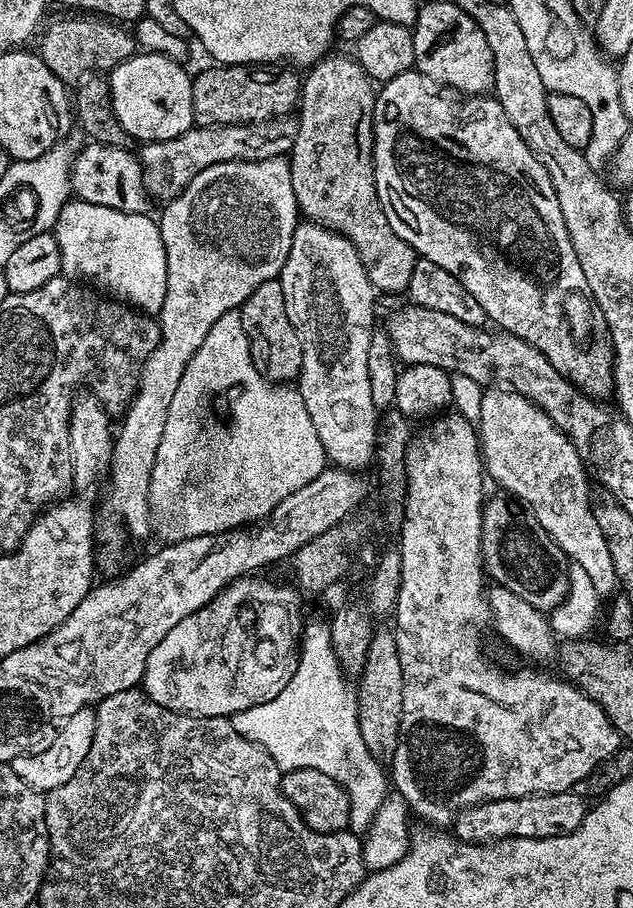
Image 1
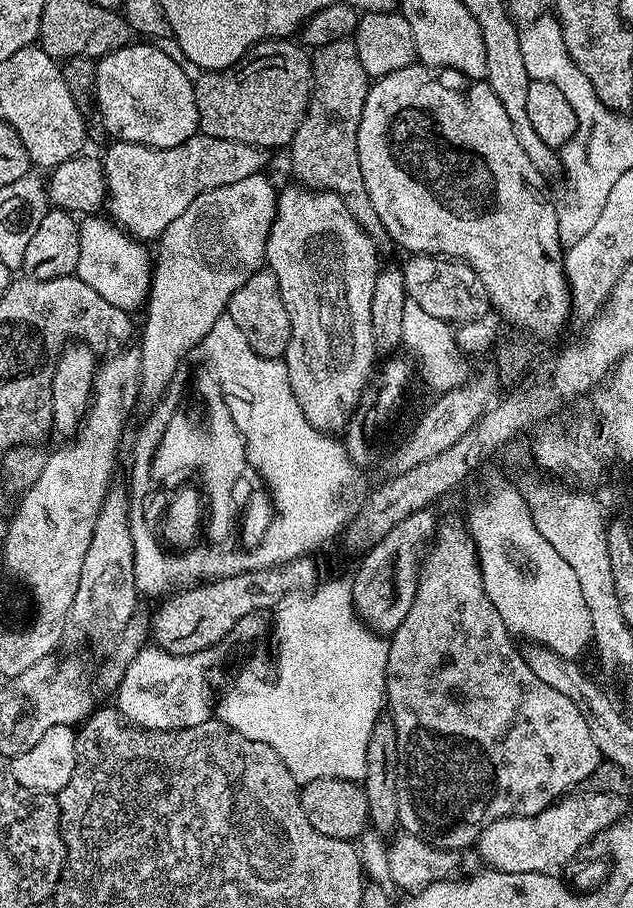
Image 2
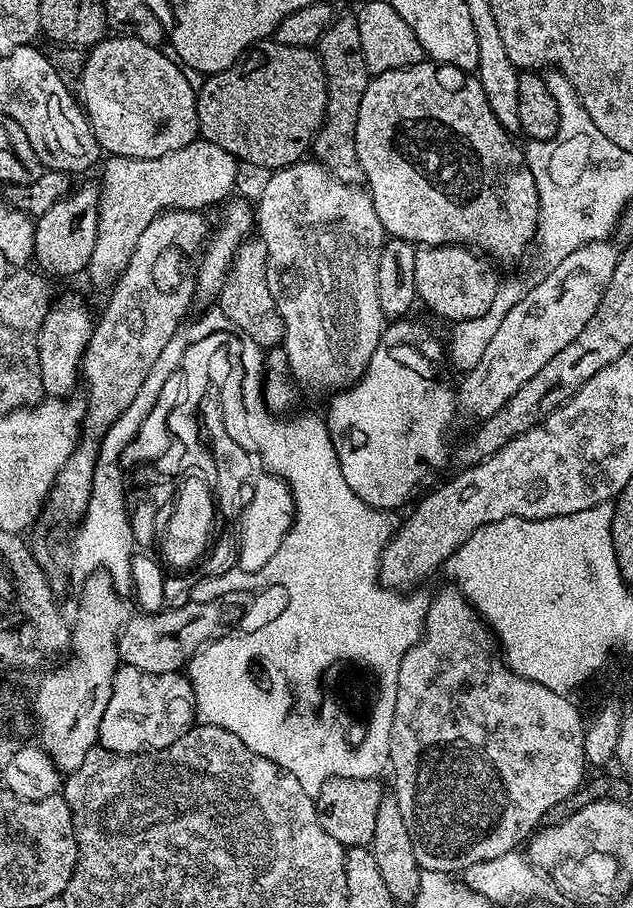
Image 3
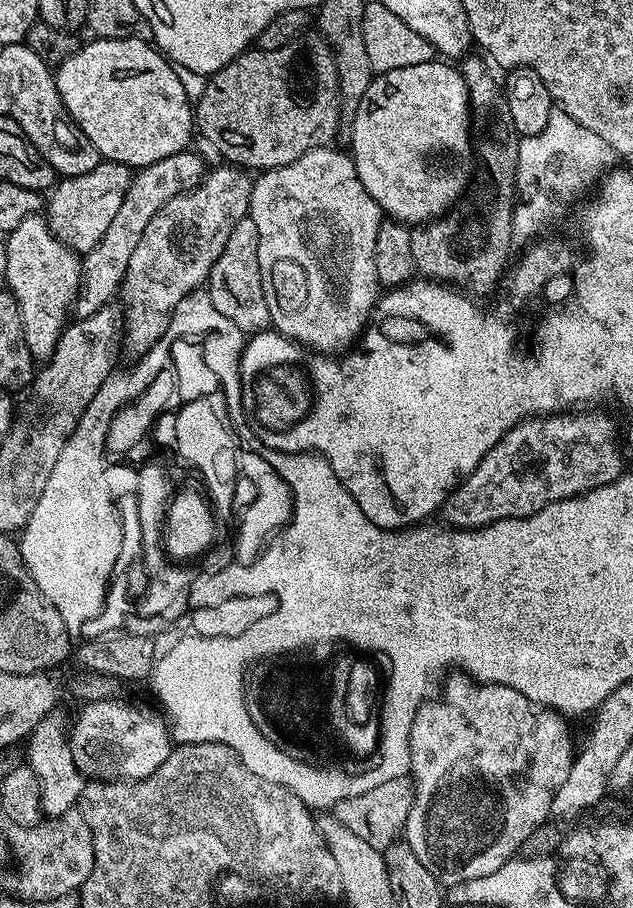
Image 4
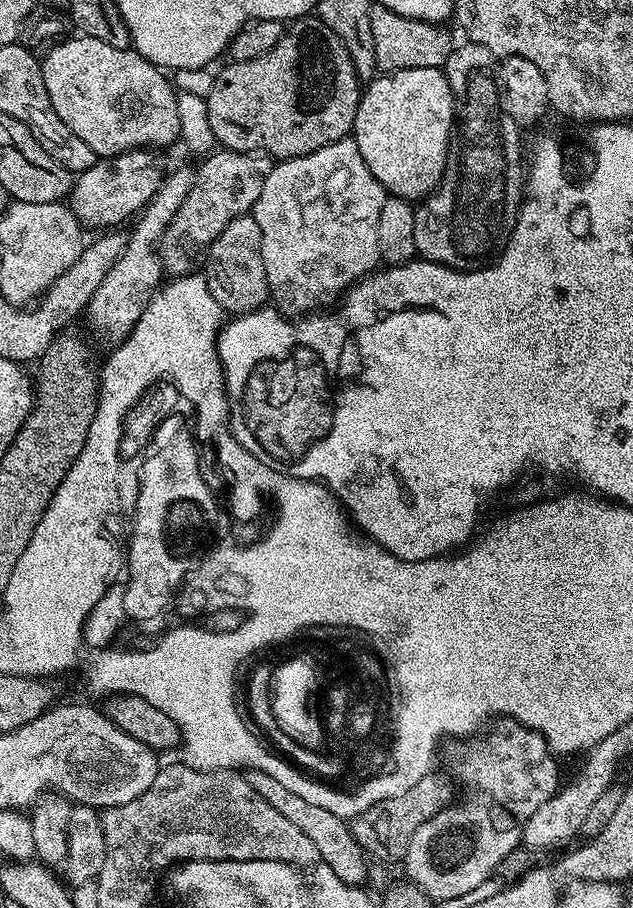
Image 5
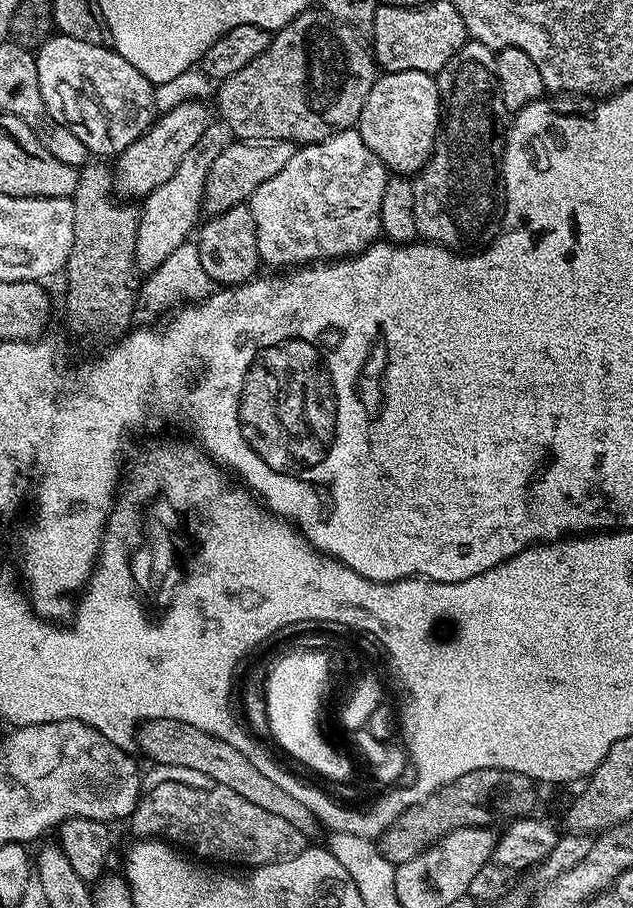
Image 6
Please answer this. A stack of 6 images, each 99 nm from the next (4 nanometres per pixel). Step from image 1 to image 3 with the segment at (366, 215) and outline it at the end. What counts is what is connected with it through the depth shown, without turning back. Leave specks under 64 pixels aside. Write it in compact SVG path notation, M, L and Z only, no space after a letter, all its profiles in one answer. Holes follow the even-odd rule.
M337 15L332 25L322 34L318 45L320 65L328 78L326 90L326 114L324 124L316 132L310 149L315 163L321 164L334 178L353 186L364 184L364 171L358 162L356 149L356 127L358 110L362 106L362 94L366 90L370 73L366 58L362 58L362 42L358 38L358 22L355 15Z

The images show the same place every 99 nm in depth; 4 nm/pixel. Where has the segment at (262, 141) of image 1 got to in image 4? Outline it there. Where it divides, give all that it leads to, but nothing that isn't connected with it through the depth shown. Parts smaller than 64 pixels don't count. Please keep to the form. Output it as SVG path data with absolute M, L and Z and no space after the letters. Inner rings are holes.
M185 150L178 154L170 154L170 158L162 158L150 166L139 169L133 175L130 186L126 190L126 198L118 214L114 214L114 222L110 222L110 230L102 234L102 242L94 246L83 257L80 285L76 290L74 312L77 317L89 316L113 303L114 297L121 291L126 274L126 266L130 266L130 254L134 254L134 246L138 246L138 238L142 238L142 230L174 198L191 188L197 188L206 171L204 160L193 150Z

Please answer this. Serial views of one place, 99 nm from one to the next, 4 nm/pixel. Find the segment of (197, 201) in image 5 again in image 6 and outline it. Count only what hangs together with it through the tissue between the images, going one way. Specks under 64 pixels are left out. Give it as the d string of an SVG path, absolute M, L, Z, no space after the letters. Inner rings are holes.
M236 140L218 154L214 166L210 166L210 174L204 191L203 211L208 214L225 212L234 206L251 201L254 190L262 186L262 182L270 182L278 170L284 169L286 162L294 158L297 145L290 140Z

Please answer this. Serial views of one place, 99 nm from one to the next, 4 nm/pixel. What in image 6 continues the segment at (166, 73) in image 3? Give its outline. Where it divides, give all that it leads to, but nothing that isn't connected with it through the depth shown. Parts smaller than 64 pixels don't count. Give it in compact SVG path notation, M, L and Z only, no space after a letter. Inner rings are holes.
M52 34L34 55L38 66L38 90L42 90L42 102L46 102L46 110L50 110L54 122L66 126L70 134L75 134L93 157L115 158L122 150L126 150L126 146L130 146L130 142L151 128L158 115L155 87L142 73L134 70L134 66L130 66L130 62L126 62L126 58L122 58L115 48Z

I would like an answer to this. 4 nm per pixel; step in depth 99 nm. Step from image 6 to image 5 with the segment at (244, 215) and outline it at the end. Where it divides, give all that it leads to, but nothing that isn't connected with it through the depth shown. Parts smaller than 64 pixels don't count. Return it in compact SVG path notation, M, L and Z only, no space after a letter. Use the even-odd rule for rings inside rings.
M251 214L239 216L214 238L207 253L208 269L202 272L208 282L210 294L228 314L243 314L265 307L269 303L270 293L266 266L262 262L262 230L258 230L258 222Z

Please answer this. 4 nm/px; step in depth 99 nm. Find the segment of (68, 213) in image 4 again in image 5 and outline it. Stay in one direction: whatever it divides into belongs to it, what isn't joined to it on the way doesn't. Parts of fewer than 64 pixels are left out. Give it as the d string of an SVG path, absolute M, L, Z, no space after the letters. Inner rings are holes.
M135 148L117 156L97 159L94 166L75 177L70 207L85 229L112 230L123 220L131 221L154 198L164 181L166 167L159 151Z

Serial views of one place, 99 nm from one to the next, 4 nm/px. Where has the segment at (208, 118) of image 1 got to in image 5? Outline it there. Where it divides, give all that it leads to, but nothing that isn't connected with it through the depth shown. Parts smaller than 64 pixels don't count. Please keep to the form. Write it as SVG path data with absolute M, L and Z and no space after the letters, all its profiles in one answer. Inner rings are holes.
M308 14L301 19L291 21L287 25L284 37L278 42L278 46L274 46L274 50L262 54L262 58L250 58L246 62L228 62L228 65L217 74L212 89L206 92L206 99L210 114L210 130L214 130L216 144L221 149L230 152L262 152L266 156L271 156L273 161L279 162L293 160L299 156L310 154L314 150L322 150L322 146L330 146L339 140L349 139L352 136L352 127L354 118L358 114L361 95L362 81L354 70L354 62L350 62L350 54L346 54L346 46L342 46L342 38L338 38L338 34L334 34L334 30L330 30L330 26L326 26L326 22L322 22L315 15Z

